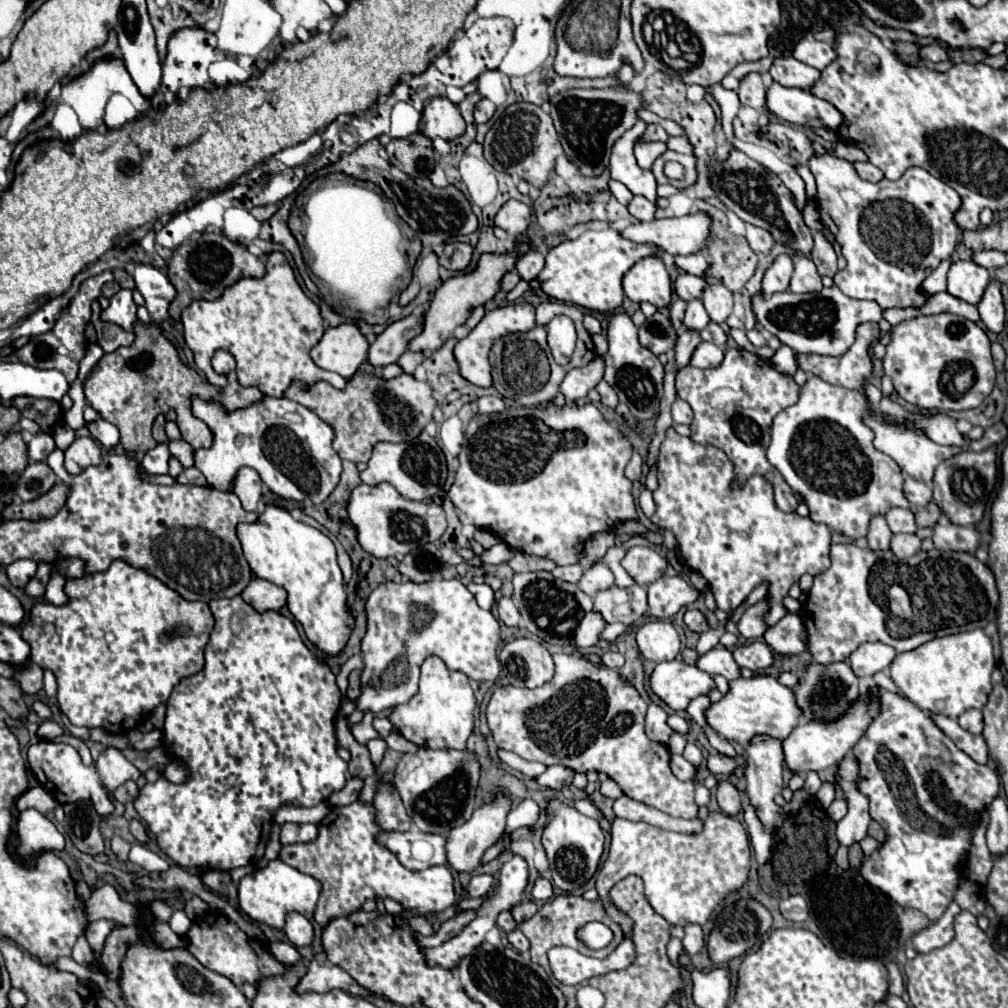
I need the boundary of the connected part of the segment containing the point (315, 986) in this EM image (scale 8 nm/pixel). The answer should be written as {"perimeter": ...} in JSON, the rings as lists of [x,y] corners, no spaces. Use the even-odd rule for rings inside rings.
{"perimeter":[[[320,952],[312,958],[306,974],[296,984],[298,994],[306,992],[330,992],[330,990],[344,990],[352,996],[368,996],[370,992],[360,988],[342,968],[328,962],[326,954]]]}

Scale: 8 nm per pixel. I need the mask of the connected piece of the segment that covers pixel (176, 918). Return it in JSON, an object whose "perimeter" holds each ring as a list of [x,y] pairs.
{"perimeter":[[[176,910],[176,912],[172,914],[172,918],[168,920],[168,924],[170,924],[170,928],[172,928],[178,936],[184,936],[184,934],[188,932],[188,926],[190,926],[192,922],[190,922],[190,918],[184,914],[184,910]]]}

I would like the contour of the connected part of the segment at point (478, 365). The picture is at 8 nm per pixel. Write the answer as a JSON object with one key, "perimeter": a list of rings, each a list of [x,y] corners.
{"perimeter":[[[518,302],[518,304],[508,304],[504,308],[496,308],[484,314],[484,318],[480,320],[480,324],[460,342],[456,342],[454,348],[454,358],[460,366],[460,376],[466,378],[468,382],[482,386],[482,388],[490,388],[493,383],[491,375],[491,365],[489,362],[489,352],[492,348],[492,342],[496,338],[502,338],[508,332],[527,332],[535,327],[535,308],[527,302]]]}

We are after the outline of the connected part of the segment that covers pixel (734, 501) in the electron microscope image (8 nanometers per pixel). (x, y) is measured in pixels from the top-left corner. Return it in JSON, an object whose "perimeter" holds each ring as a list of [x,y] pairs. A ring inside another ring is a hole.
{"perimeter":[[[672,428],[666,434],[666,440],[660,448],[658,460],[658,488],[654,490],[656,512],[652,522],[660,528],[670,530],[676,536],[676,550],[680,560],[700,572],[714,592],[716,604],[722,610],[736,608],[756,586],[768,582],[768,610],[764,612],[766,626],[778,624],[780,618],[786,616],[784,598],[792,584],[800,580],[802,574],[822,574],[830,566],[830,528],[824,524],[812,522],[808,516],[800,516],[796,512],[782,512],[774,502],[774,488],[764,476],[750,476],[742,486],[736,486],[734,464],[724,454],[724,450],[716,446],[696,444],[686,436],[676,434]]]}

